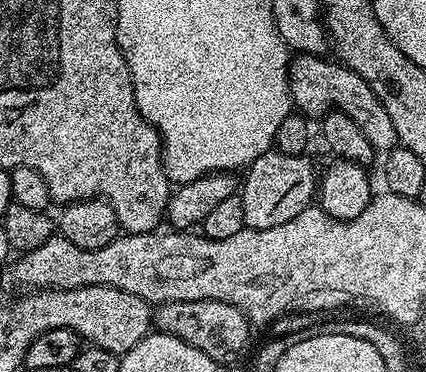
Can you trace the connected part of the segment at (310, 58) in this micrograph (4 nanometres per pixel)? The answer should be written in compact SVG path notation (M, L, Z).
M303 53L290 60L289 95L292 104L309 119L324 118L330 111L355 119L359 131L367 135L367 143L371 143L374 151L381 155L388 153L398 144L398 140L395 135L395 123L391 123L391 118L387 116L387 107L383 107L379 95L375 95L370 84L360 75L355 75L355 71L336 60L324 61L325 59L324 56L315 53Z

